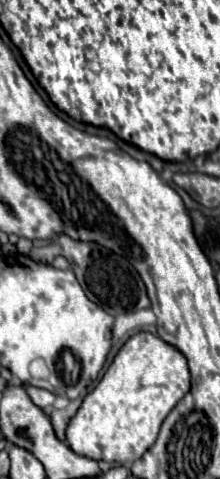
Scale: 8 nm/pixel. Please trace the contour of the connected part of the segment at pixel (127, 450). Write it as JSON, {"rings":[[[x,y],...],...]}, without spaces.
{"rings":[[[140,331],[122,345],[96,389],[84,397],[66,429],[68,445],[74,453],[92,459],[132,463],[152,447],[162,421],[188,389],[190,373],[186,357],[158,335]]]}

